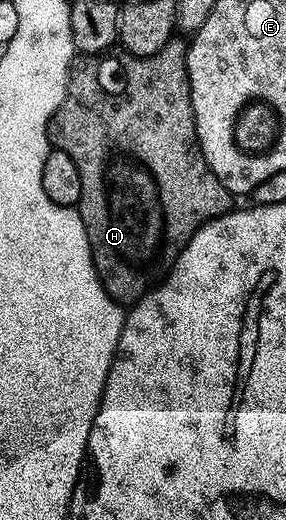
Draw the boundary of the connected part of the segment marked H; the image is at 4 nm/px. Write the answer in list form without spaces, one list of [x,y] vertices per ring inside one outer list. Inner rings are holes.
[[[171,40],[166,43],[164,48],[160,48],[160,52],[156,52],[152,56],[135,58],[132,54],[123,53],[119,62],[109,62],[109,57],[106,56],[99,58],[94,56],[79,57],[70,68],[66,83],[66,98],[54,113],[53,118],[50,119],[48,133],[51,143],[57,149],[68,152],[68,156],[72,156],[72,164],[76,164],[76,172],[80,172],[82,187],[80,188],[80,200],[76,209],[86,229],[94,267],[98,269],[98,279],[102,281],[102,287],[119,304],[139,302],[146,293],[154,289],[166,277],[170,267],[178,259],[178,255],[190,242],[191,236],[211,218],[228,214],[232,209],[232,203],[230,203],[232,196],[228,192],[228,188],[224,188],[224,184],[220,184],[218,177],[210,170],[198,143],[194,109],[190,99],[190,81],[186,75],[186,47],[185,41]]]

